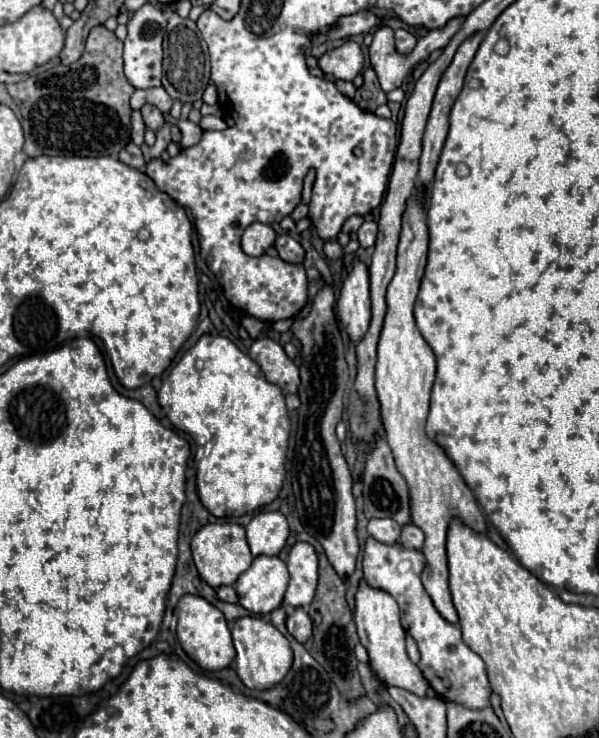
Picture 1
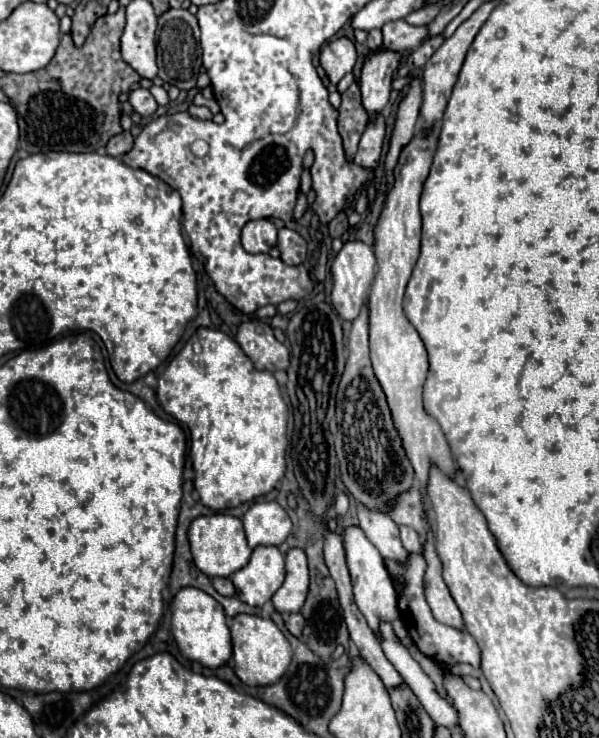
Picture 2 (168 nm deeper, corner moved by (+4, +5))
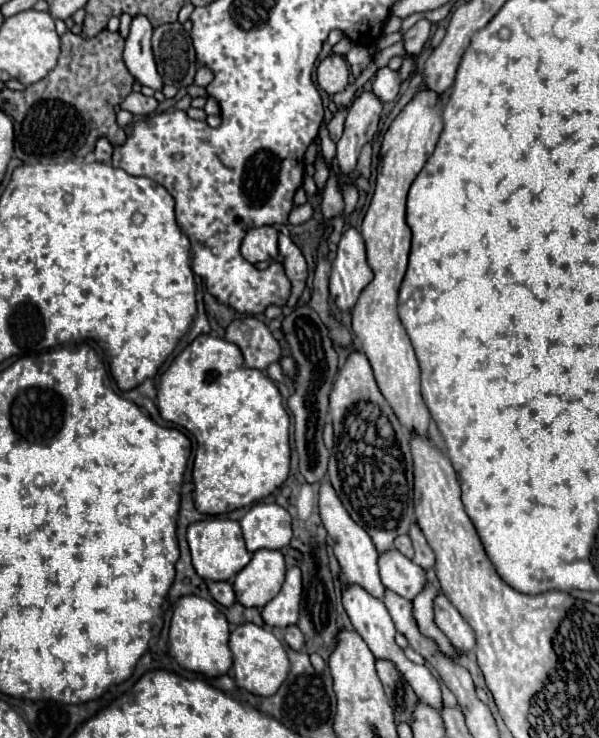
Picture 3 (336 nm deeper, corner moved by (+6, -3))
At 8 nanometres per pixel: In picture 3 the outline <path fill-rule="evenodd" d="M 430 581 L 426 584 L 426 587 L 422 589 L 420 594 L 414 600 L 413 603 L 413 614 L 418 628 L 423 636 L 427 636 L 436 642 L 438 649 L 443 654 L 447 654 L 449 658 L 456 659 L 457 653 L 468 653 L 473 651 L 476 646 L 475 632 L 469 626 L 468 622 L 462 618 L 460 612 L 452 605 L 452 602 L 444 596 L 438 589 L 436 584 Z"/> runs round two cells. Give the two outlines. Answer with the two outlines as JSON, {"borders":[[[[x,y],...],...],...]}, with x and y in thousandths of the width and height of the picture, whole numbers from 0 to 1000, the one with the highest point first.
{"borders":[[[[721,787],[713,790],[705,802],[696,805],[691,813],[686,813],[689,817],[691,837],[706,862],[725,867],[728,874],[731,874],[731,879],[740,886],[746,886],[750,892],[761,893],[763,883],[758,875],[751,873],[748,863],[741,860],[741,856],[726,844],[725,812],[733,806],[735,798],[731,798],[728,791],[721,794],[723,790]]],[[[736,802],[725,812],[726,844],[763,885],[781,885],[795,875],[793,856],[781,843],[771,837],[768,829],[755,820],[755,816]]]]}

